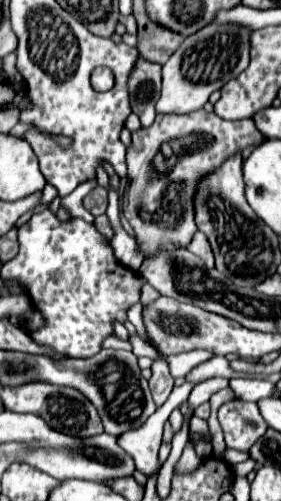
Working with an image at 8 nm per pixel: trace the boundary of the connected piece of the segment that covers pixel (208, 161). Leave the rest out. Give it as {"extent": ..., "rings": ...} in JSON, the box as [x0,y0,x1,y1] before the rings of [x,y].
{"extent":[122,110,264,256],"rings":[[[206,110],[180,116],[156,114],[152,126],[132,134],[132,142],[126,148],[128,188],[122,196],[122,212],[136,230],[144,254],[148,256],[160,248],[184,248],[198,230],[192,204],[196,180],[218,168],[234,152],[260,142],[264,142],[264,136],[256,130],[252,118],[228,122]]]}

